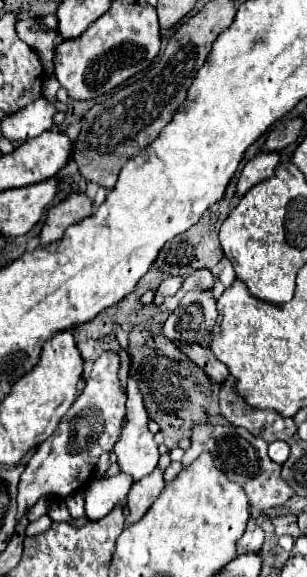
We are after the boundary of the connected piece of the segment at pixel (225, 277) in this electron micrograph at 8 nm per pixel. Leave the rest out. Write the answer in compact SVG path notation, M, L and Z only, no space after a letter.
M226 257L222 259L222 265L224 265L224 269L222 269L222 273L220 273L220 283L224 285L224 289L228 289L228 287L234 283L236 275L234 275L232 263L228 263L228 259L226 259Z

